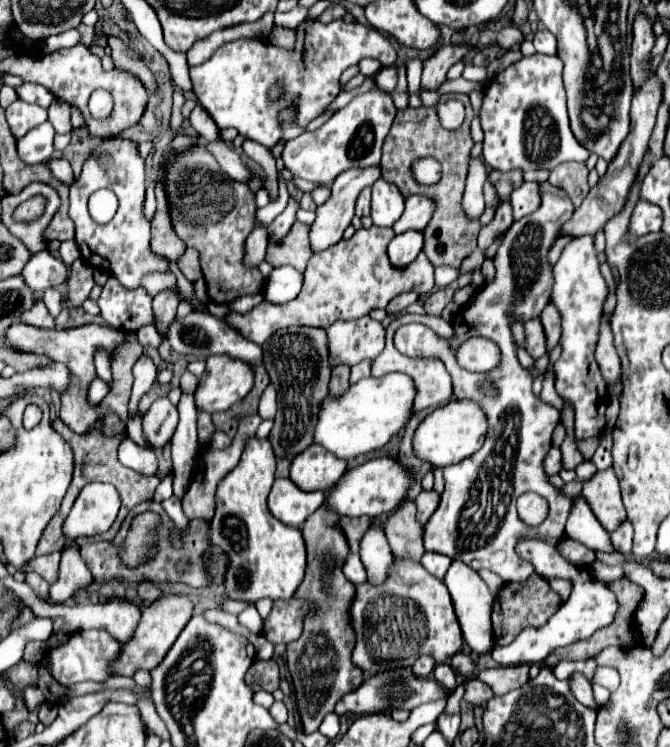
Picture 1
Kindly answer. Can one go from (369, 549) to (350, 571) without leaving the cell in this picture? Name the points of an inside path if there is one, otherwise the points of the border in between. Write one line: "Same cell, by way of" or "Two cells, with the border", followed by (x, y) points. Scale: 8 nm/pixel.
Two cells, with the border (357, 551), (360, 556), (360, 559), (362, 560), (363, 568), (366, 570), (367, 580)

